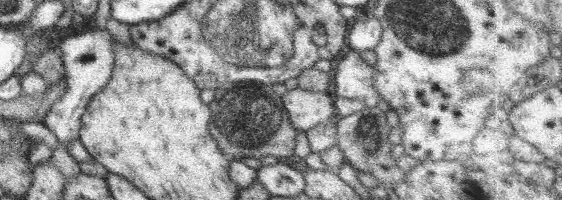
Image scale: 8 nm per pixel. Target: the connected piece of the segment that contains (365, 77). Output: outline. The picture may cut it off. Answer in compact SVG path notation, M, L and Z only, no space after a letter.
M352 49L337 62L335 94L364 102L367 107L377 107L379 96L374 85L374 68Z

